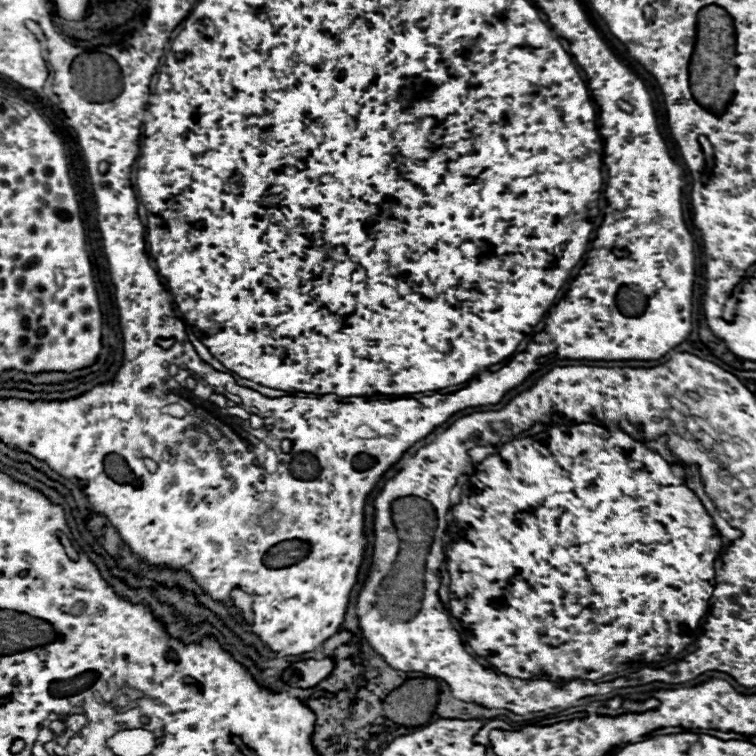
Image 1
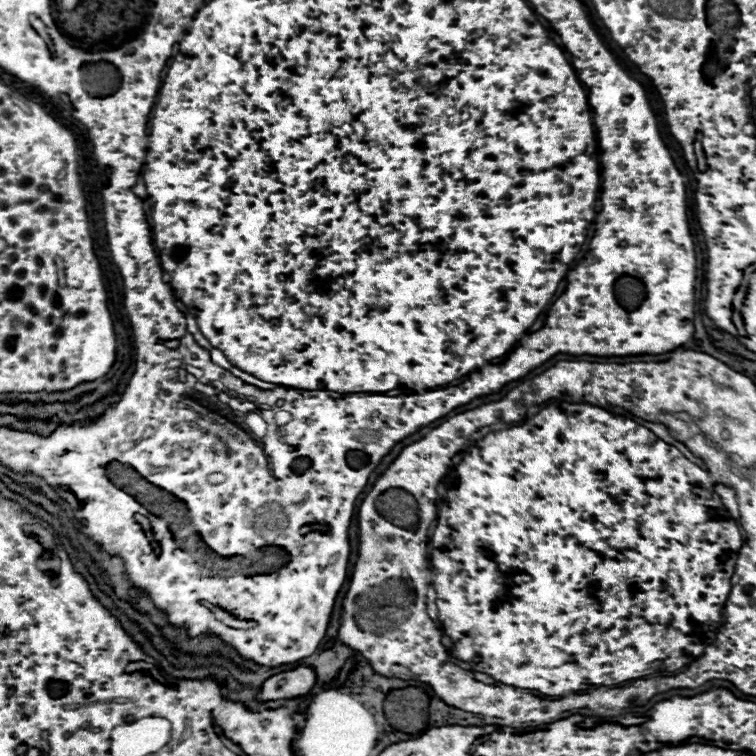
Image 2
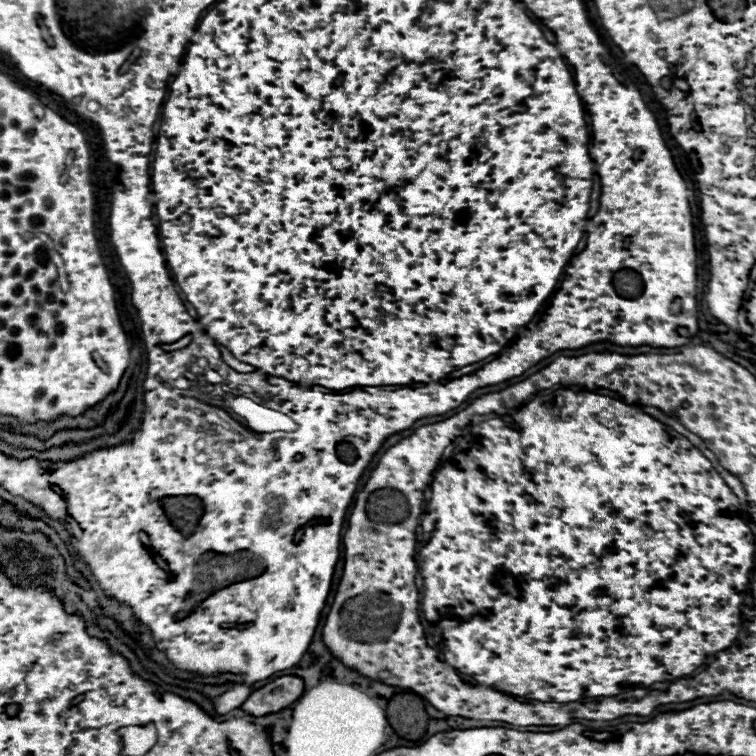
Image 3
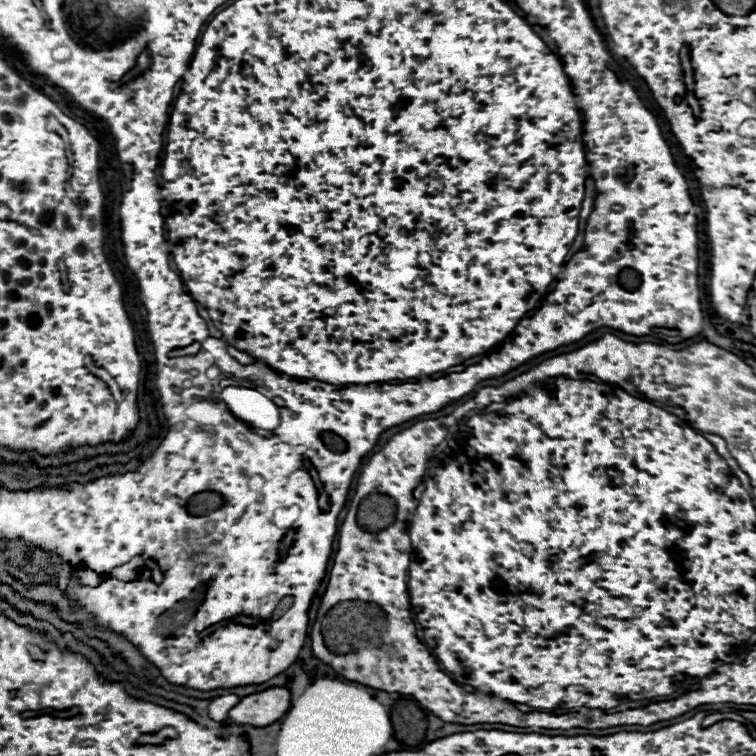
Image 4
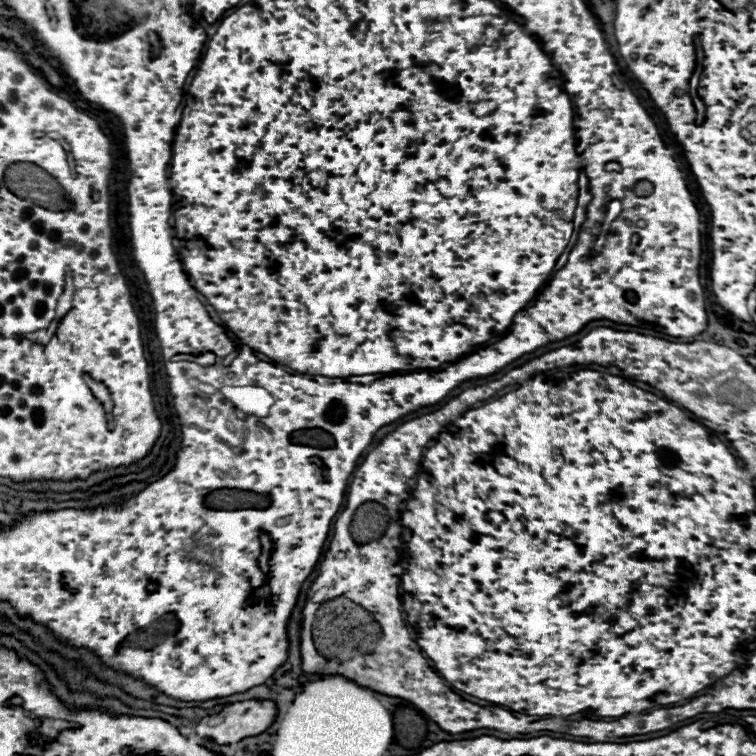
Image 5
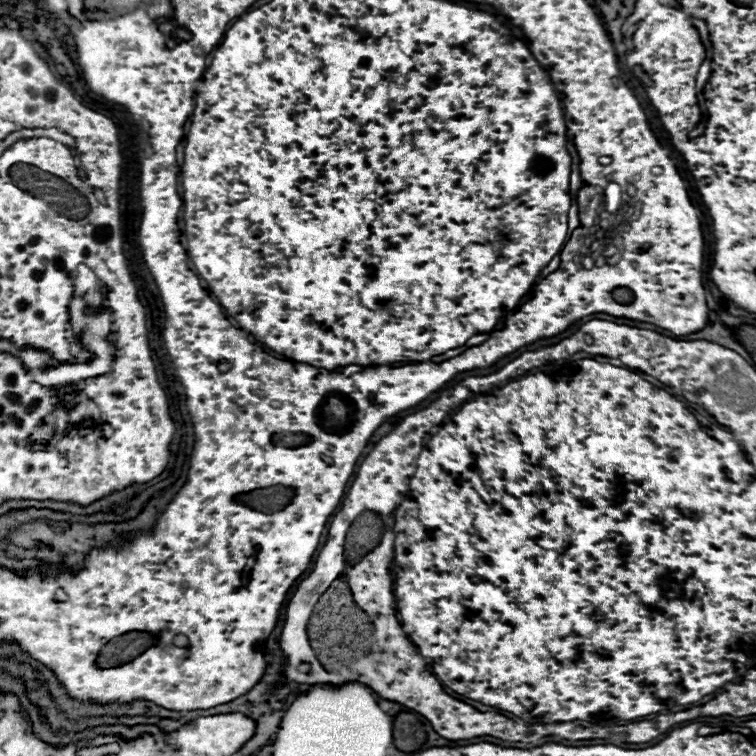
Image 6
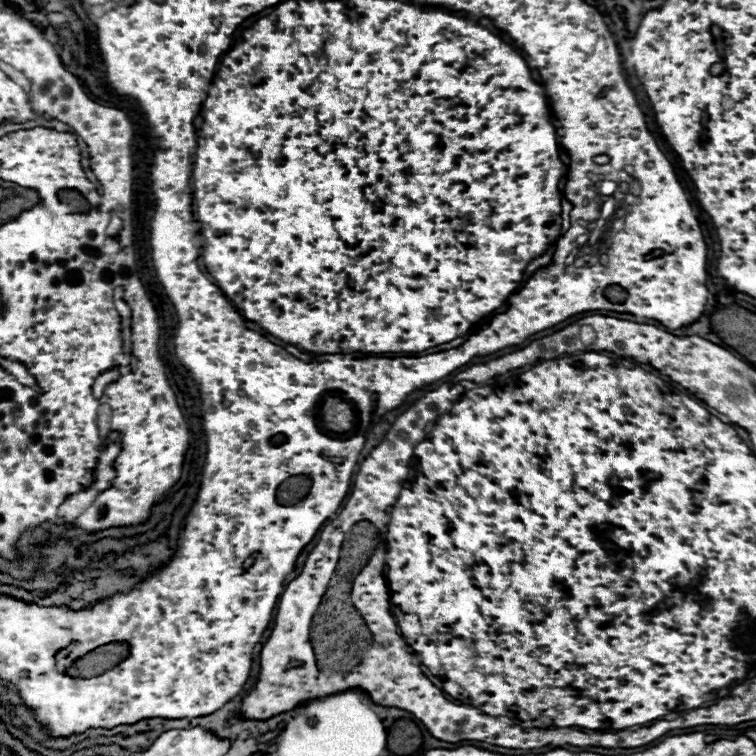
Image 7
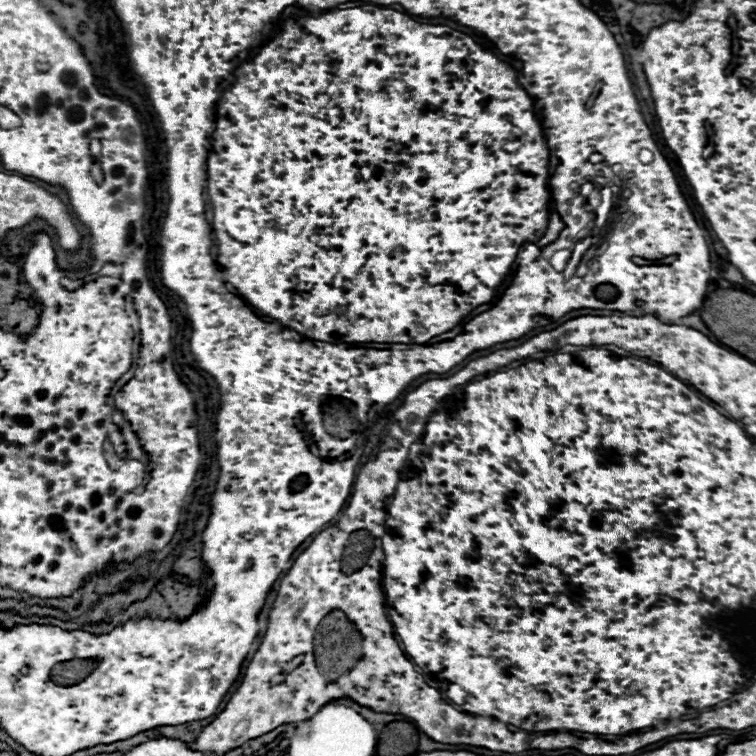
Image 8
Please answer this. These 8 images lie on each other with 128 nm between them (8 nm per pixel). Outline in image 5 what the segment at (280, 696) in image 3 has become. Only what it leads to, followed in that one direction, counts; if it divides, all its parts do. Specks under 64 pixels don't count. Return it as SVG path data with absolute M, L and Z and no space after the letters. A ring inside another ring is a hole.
M272 700L234 702L206 720L200 726L200 738L212 738L216 744L232 744L246 736L262 734L276 720L276 704Z

